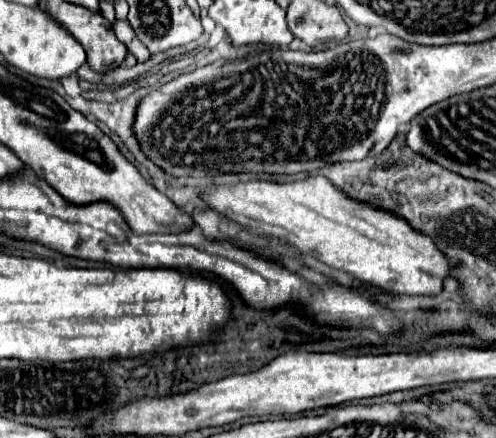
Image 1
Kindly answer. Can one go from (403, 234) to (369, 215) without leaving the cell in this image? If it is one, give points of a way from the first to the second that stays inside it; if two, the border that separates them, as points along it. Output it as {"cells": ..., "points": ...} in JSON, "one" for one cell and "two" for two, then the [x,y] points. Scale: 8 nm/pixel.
{"cells":"one","points":[[389,221]]}

